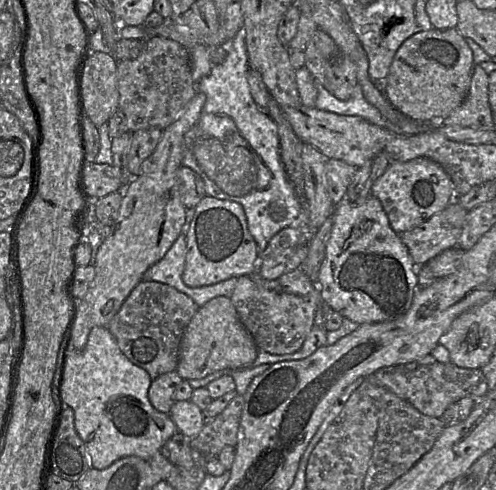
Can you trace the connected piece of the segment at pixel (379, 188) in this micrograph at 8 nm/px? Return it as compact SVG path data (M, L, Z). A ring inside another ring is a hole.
M425 157L391 162L374 183L371 194L380 201L390 227L397 234L420 225L454 200L454 188L448 174L439 164Z

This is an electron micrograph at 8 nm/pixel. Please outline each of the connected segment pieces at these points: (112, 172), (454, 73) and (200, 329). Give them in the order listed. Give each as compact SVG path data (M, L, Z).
M84 162L79 185L91 199L105 197L123 186L120 173L113 165L95 162Z
M455 28L415 33L395 53L382 90L389 102L416 122L441 121L466 98L474 68L473 53Z
M217 296L199 307L186 326L180 342L176 372L183 380L198 380L216 371L250 368L257 355L257 345L240 321L231 300Z

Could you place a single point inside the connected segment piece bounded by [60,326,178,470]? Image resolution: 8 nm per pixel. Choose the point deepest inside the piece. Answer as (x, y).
(113, 416)

